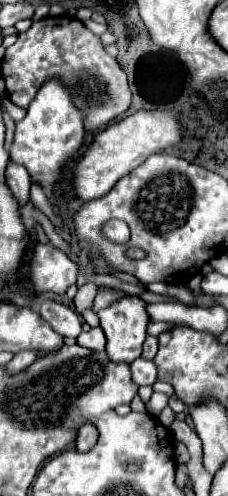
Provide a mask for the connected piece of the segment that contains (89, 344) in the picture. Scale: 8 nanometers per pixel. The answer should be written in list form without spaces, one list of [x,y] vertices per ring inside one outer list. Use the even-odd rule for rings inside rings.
[[[93,327],[89,331],[83,331],[77,337],[77,345],[93,349],[93,351],[103,351],[105,349],[105,333],[101,327]]]

